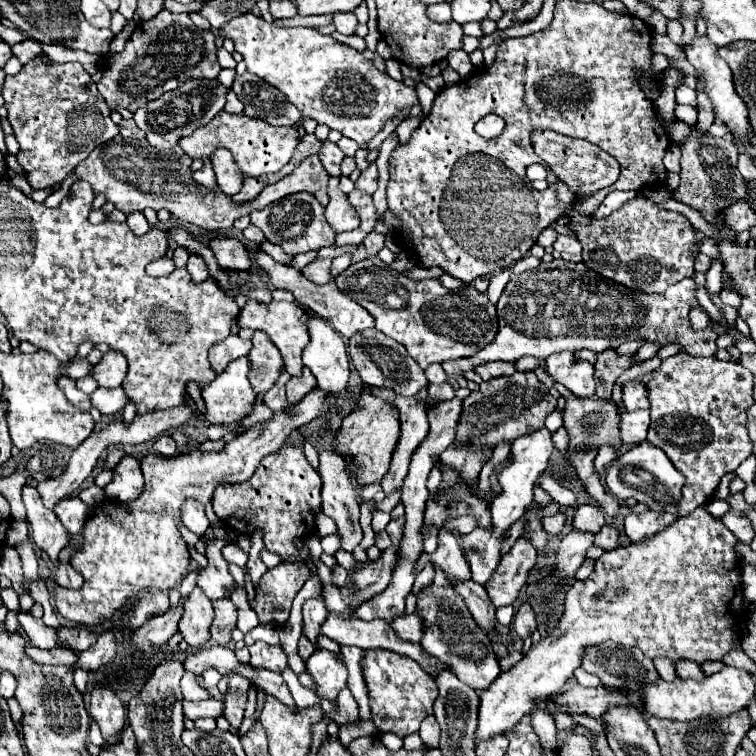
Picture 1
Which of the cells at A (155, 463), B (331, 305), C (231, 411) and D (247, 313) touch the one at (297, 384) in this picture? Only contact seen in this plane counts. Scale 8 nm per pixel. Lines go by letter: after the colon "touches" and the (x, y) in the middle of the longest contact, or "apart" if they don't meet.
A: touches (304, 396)
B: apart
C: apart
D: touches (301, 373)

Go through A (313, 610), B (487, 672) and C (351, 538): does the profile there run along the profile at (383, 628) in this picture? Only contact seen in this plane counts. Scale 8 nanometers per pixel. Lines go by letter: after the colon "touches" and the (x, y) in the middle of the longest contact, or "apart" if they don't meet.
A: touches (323, 623)
B: touches (432, 655)
C: apart

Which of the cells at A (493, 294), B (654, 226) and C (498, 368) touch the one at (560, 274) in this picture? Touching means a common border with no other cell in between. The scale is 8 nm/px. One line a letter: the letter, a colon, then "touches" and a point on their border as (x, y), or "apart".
A: touches (503, 289)
B: touches (630, 288)
C: touches (494, 361)

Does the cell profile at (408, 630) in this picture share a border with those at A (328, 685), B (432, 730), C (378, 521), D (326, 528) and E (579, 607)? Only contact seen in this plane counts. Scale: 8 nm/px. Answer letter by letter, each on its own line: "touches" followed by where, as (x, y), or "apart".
A: apart
B: apart
C: apart
D: apart
E: apart

